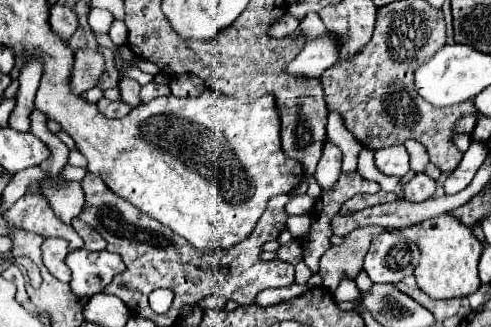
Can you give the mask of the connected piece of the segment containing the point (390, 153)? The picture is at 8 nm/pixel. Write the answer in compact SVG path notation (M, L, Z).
M404 145L384 147L376 153L376 167L386 175L404 177L410 171L410 155Z

